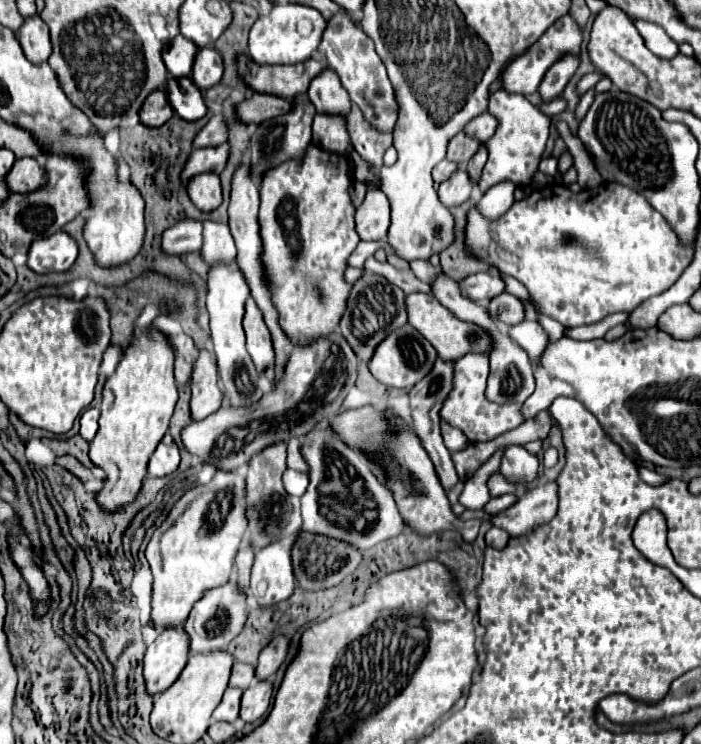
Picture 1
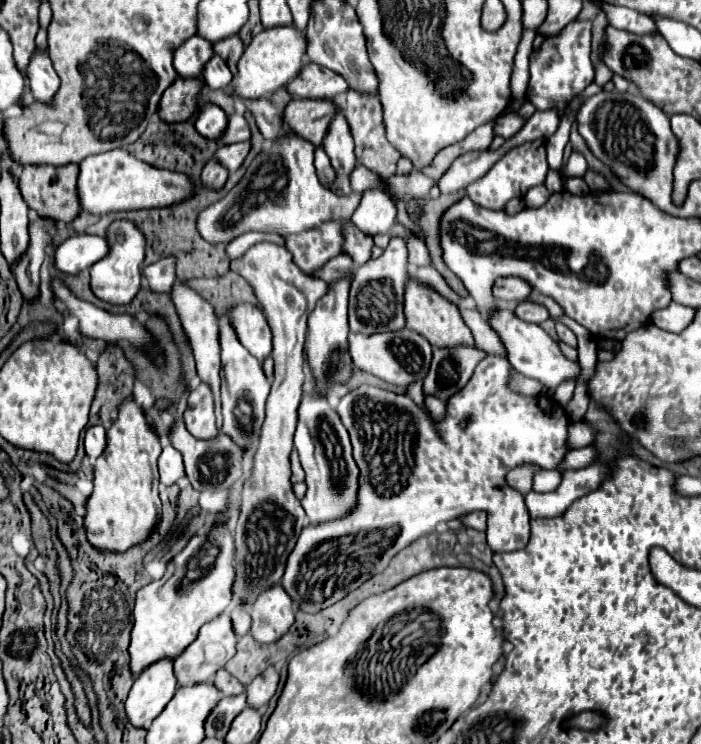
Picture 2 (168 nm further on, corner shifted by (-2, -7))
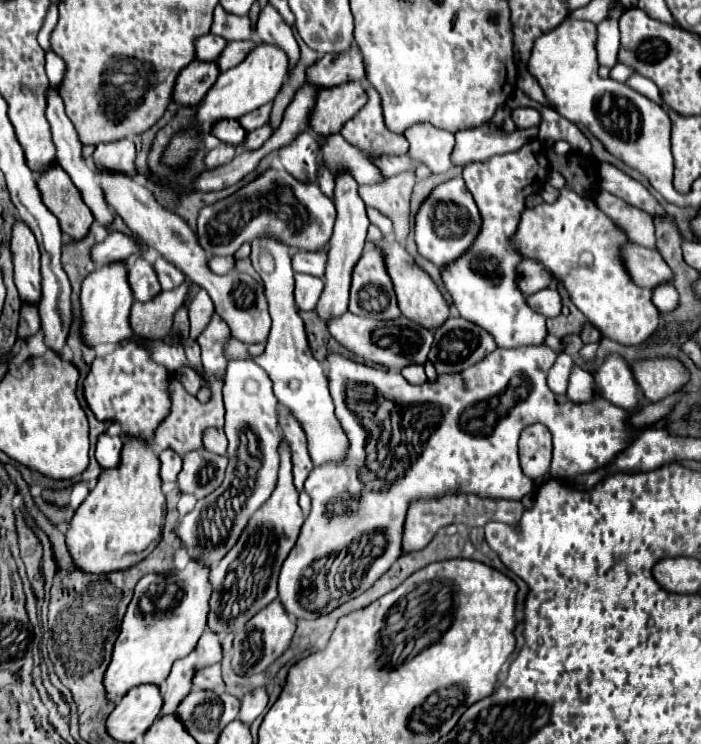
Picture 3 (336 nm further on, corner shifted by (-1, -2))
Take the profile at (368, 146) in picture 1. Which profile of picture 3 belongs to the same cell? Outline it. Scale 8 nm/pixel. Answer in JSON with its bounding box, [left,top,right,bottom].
[339,85,409,159]

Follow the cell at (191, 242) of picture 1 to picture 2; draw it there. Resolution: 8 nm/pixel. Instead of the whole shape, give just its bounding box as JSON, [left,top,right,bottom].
[142,258,176,294]

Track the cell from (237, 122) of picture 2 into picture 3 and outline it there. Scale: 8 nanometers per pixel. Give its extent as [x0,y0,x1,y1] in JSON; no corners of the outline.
[239,103,271,131]

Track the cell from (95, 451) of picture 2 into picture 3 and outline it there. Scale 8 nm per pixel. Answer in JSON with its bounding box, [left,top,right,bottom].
[95,433,121,469]

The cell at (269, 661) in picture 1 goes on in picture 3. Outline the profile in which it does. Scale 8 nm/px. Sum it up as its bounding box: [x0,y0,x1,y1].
[239,687,269,723]

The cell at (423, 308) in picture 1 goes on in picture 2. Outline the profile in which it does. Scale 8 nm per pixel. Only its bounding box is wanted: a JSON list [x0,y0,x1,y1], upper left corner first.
[404,276,474,348]

